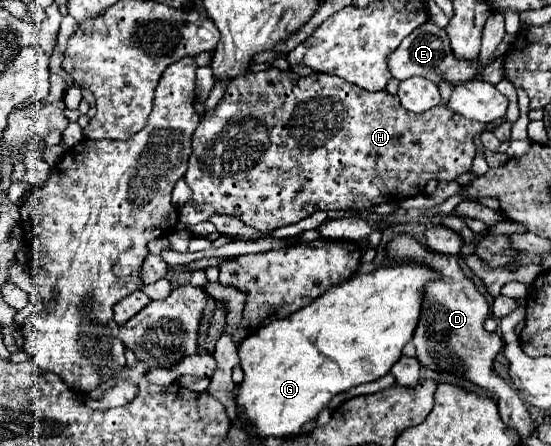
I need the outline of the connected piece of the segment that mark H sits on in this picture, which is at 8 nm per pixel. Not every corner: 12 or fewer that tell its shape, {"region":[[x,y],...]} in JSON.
{"region":[[279,68],[193,132],[179,222],[259,232],[471,172],[493,126]]}

